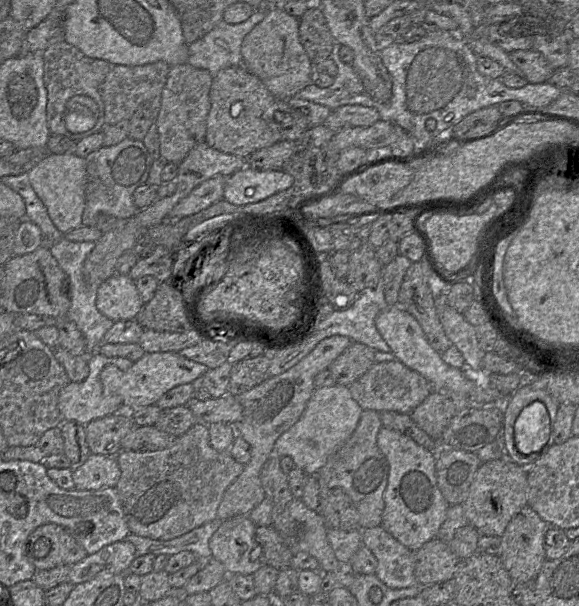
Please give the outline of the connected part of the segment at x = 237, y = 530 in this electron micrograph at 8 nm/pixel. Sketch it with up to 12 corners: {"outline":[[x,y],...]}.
{"outline":[[248,515],[212,535],[212,558],[228,575],[263,565],[257,526]]}

